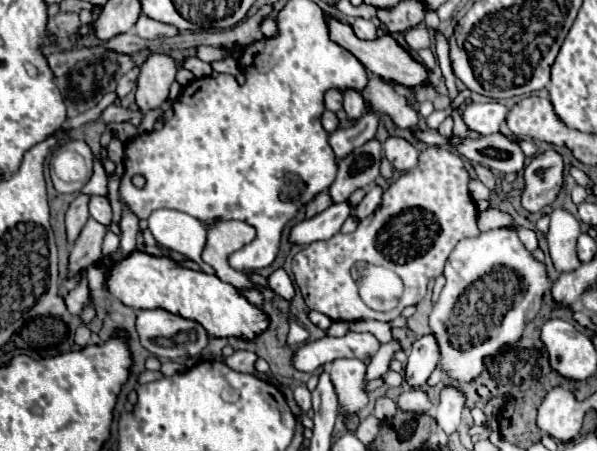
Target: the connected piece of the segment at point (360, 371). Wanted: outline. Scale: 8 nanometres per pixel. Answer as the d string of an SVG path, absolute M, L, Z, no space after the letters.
M336 359L328 365L328 375L338 395L338 415L356 415L368 403L366 363L360 359Z

